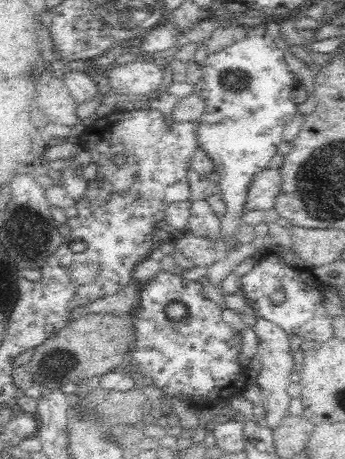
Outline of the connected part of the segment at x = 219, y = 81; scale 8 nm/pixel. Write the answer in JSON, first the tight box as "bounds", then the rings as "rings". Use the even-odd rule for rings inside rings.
{"bounds":[193,24,299,250],"rings":[[[264,24],[247,28],[247,36],[242,40],[208,53],[204,63],[201,64],[201,71],[203,74],[193,81],[193,92],[201,96],[205,104],[205,111],[195,122],[196,140],[200,150],[204,150],[214,162],[215,170],[220,175],[218,187],[226,203],[226,212],[220,218],[220,236],[223,244],[236,250],[240,243],[235,235],[242,226],[245,226],[243,206],[251,178],[268,166],[268,162],[277,155],[276,148],[283,140],[284,127],[298,114],[298,105],[292,100],[291,94],[293,88],[299,84],[288,69],[284,52],[278,48],[277,40],[266,32]]]}

